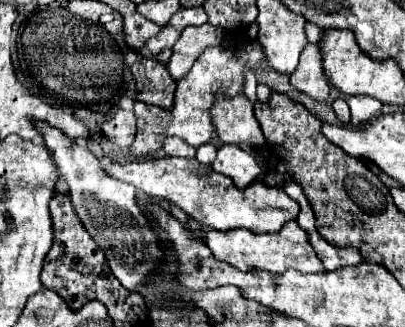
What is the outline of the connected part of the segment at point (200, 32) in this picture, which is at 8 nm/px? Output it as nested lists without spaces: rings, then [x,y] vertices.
[[[204,23],[200,27],[186,27],[180,39],[174,43],[172,57],[166,63],[166,69],[174,77],[174,81],[178,81],[182,75],[190,71],[192,63],[204,49],[212,45],[220,45],[226,35],[228,35],[226,29],[218,29],[210,23]]]

